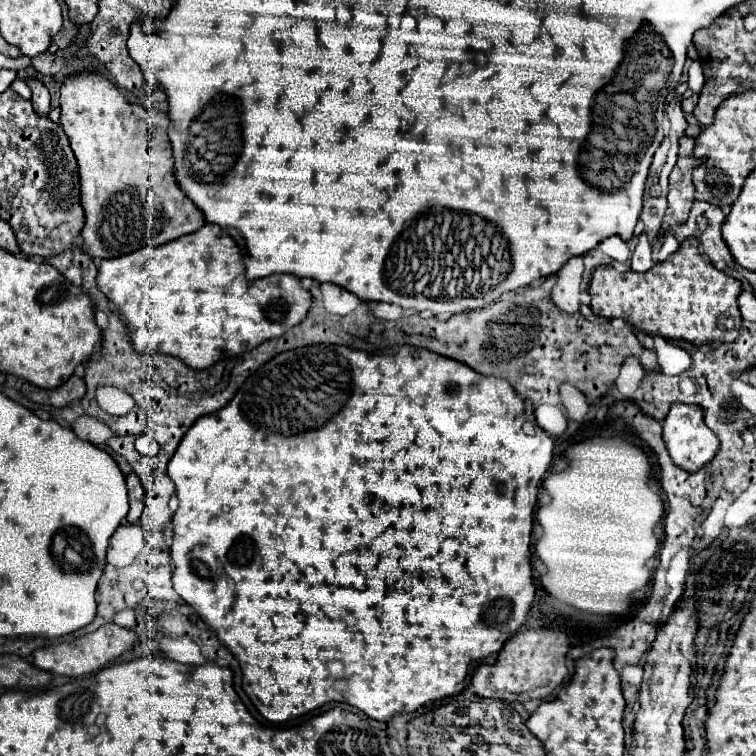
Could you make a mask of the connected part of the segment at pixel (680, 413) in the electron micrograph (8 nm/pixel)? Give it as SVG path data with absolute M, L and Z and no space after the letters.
M672 403L666 419L662 421L664 427L664 443L668 447L668 453L672 457L672 461L688 471L688 473L696 473L698 469L702 469L708 461L712 461L712 457L716 455L720 441L718 437L708 429L708 425L704 423L704 413L698 405L688 405L688 403Z

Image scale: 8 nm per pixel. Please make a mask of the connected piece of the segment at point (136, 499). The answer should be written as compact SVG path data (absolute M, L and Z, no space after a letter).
M130 473L126 475L126 485L128 485L128 499L130 499L130 511L126 515L128 523L140 521L140 515L144 511L144 487L138 479L138 475Z

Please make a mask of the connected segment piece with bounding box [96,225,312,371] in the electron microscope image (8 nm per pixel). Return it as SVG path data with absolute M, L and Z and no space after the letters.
M204 225L196 233L178 237L160 247L146 247L124 257L100 261L96 283L108 301L118 307L134 351L142 355L166 353L198 371L284 335L306 317L312 305L310 291L302 289L300 279L294 275L248 281L238 245L216 225Z

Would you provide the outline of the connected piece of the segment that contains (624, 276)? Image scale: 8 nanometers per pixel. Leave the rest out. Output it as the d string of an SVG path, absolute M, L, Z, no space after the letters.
M684 239L676 253L672 253L664 263L654 265L648 273L618 273L614 267L598 267L592 275L588 293L592 297L592 313L606 319L624 319L636 329L648 335L660 335L664 339L684 339L694 345L702 343L732 343L738 339L742 329L742 315L738 309L738 295L742 291L740 281L718 271L712 263L704 261L698 253L698 239Z

